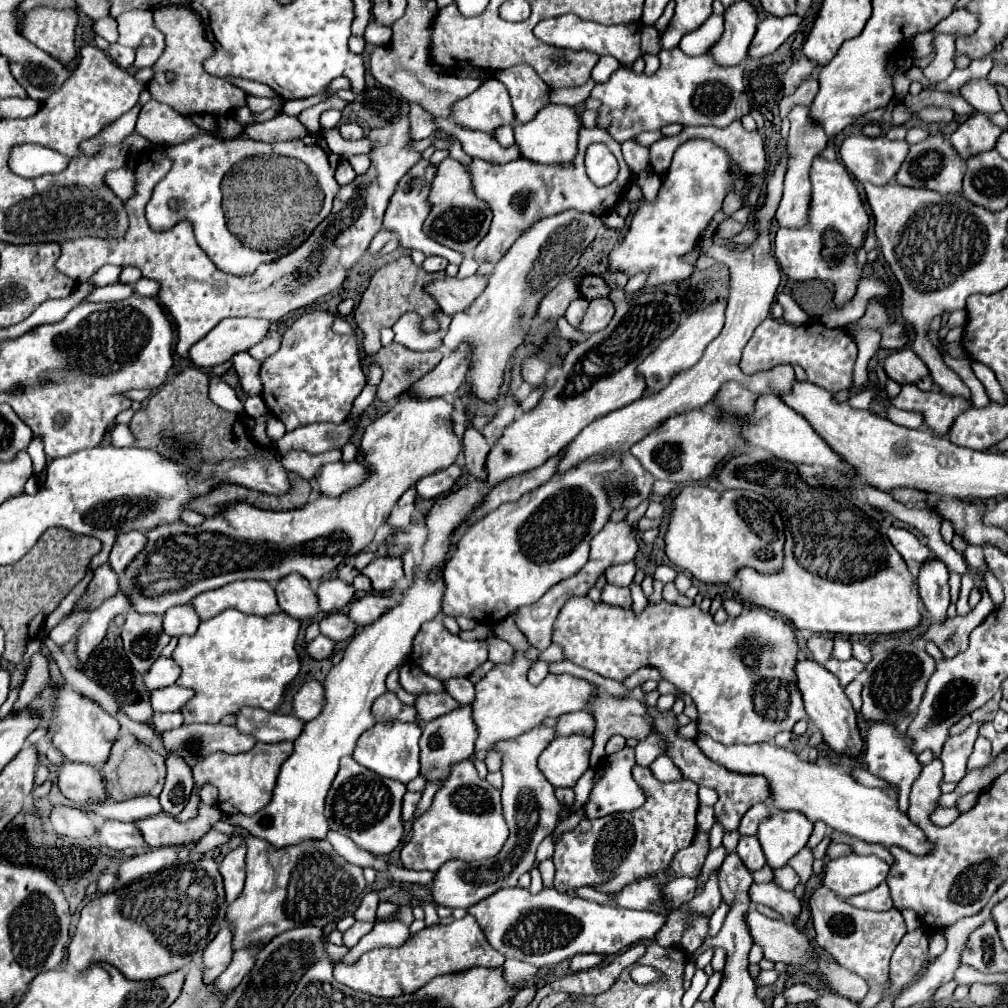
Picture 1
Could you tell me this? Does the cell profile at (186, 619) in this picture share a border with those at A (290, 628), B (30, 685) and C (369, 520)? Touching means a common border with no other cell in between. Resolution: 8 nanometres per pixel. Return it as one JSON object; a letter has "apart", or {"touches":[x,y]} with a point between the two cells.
{"A":{"touches":[191,634]},"B":"apart","C":{"touches":[176,605]}}

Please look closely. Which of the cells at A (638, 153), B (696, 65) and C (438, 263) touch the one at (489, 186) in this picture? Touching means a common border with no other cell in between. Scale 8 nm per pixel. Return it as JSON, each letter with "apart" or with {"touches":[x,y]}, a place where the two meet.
{"A":{"touches":[625,160]},"B":{"touches":[609,133]},"C":"apart"}

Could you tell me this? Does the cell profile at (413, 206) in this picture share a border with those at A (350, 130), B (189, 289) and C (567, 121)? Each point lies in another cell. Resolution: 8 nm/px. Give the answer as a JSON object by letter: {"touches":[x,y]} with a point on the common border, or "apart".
{"A":"apart","B":{"touches":[394,190]},"C":"apart"}

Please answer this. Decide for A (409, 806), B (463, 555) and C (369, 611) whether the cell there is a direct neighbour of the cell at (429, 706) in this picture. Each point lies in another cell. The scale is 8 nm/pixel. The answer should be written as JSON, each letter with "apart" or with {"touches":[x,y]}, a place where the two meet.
{"A":"apart","B":"apart","C":"apart"}

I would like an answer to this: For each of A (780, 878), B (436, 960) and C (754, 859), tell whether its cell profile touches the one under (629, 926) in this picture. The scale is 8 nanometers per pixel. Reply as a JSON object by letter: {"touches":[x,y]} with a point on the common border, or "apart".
{"A":"apart","B":{"touches":[495,948]},"C":"apart"}

